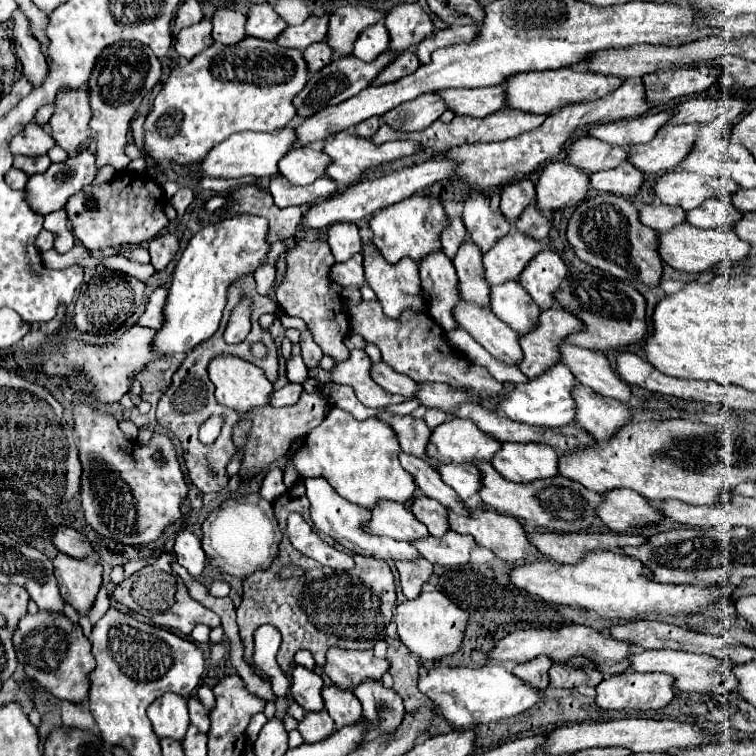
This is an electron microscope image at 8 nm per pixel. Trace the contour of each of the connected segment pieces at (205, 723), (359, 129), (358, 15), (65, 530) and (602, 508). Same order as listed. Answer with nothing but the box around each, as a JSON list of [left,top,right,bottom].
[[189,697,209,733],[355,117,379,139],[327,7,383,55],[53,525,95,559],[599,489,663,533]]

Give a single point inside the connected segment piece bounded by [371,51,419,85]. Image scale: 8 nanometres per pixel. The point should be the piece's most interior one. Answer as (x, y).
(402, 65)

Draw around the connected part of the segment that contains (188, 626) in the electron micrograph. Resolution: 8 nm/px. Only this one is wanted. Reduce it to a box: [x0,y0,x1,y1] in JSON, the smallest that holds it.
[111,553,219,635]

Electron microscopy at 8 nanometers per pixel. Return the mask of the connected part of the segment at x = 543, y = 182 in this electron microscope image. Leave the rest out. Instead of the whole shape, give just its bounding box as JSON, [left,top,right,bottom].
[537,163,591,213]

